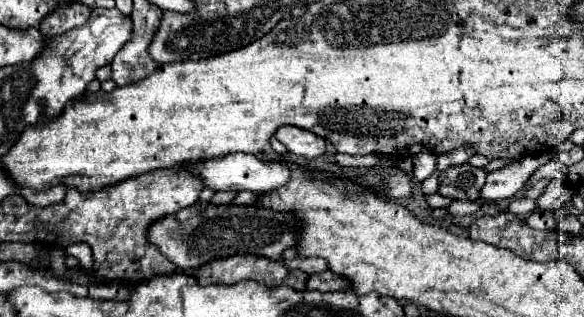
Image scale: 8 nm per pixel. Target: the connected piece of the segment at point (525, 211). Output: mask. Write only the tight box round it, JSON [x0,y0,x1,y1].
[509,197,537,219]

